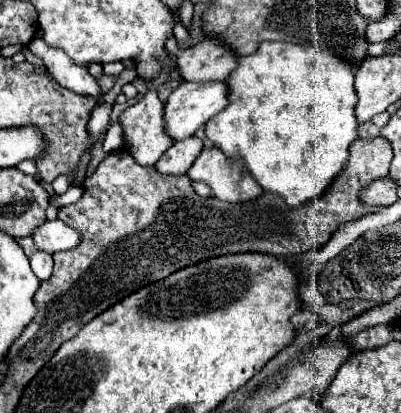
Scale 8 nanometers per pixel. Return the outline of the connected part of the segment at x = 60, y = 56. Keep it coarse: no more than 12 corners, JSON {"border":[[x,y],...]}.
{"border":[[40,37],[28,49],[66,89],[102,103],[102,89],[86,67],[72,63]]}

